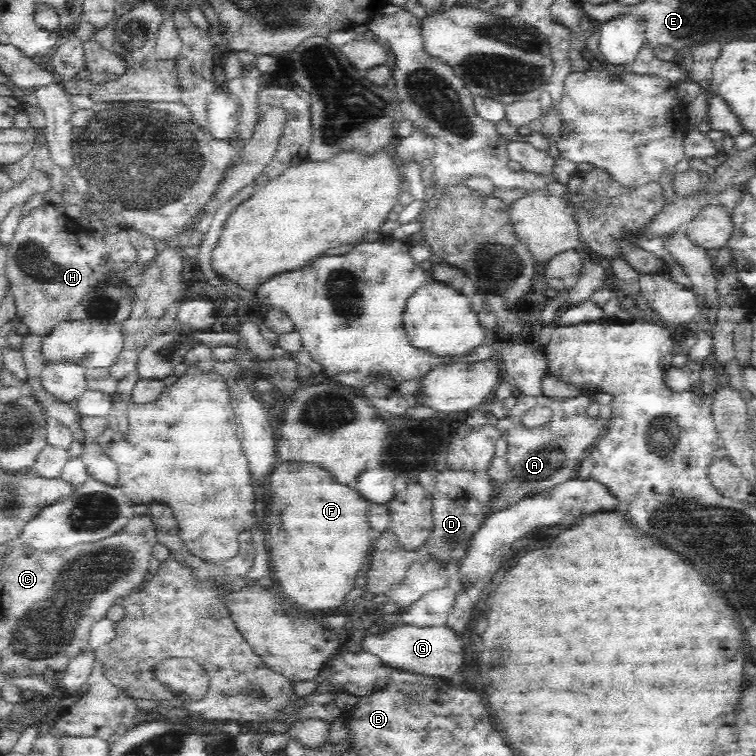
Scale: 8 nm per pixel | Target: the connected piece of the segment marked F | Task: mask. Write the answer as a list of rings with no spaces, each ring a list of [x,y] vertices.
[[[278,464],[274,468],[274,472],[272,472],[272,476],[270,476],[270,496],[272,496],[272,514],[270,514],[270,522],[268,522],[270,528],[268,528],[266,546],[268,546],[268,552],[270,552],[268,554],[268,562],[274,568],[271,575],[278,580],[278,593],[288,602],[293,603],[303,612],[313,617],[343,612],[346,607],[348,593],[355,589],[354,582],[356,582],[358,572],[360,572],[360,568],[362,568],[365,562],[364,558],[371,553],[372,542],[368,530],[368,508],[370,508],[370,504],[366,500],[362,500],[356,490],[346,488],[346,486],[338,486],[338,483],[330,478],[330,474],[326,474],[324,470],[320,470],[318,466],[312,466],[311,464],[308,464],[308,466],[306,464]]]

